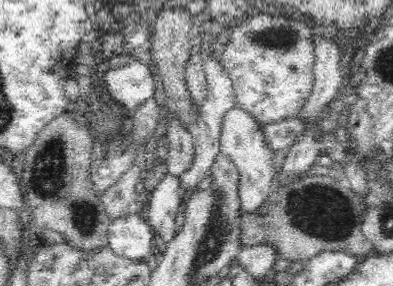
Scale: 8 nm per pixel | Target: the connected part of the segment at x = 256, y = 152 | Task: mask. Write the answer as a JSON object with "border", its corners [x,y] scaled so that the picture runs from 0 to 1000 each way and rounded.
{"border":[[[608,371],[588,378],[567,413],[560,531],[583,542],[583,552],[608,591],[608,692],[613,696],[616,741],[649,748],[649,741],[667,734],[700,668],[695,622],[707,605],[707,584],[695,566],[695,524],[679,514],[667,437],[623,381]]]}

